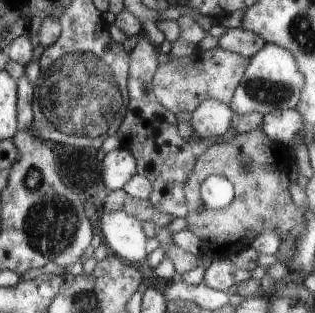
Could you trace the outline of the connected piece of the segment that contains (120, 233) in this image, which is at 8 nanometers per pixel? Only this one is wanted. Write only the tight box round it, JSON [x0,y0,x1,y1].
[99,211,147,263]

